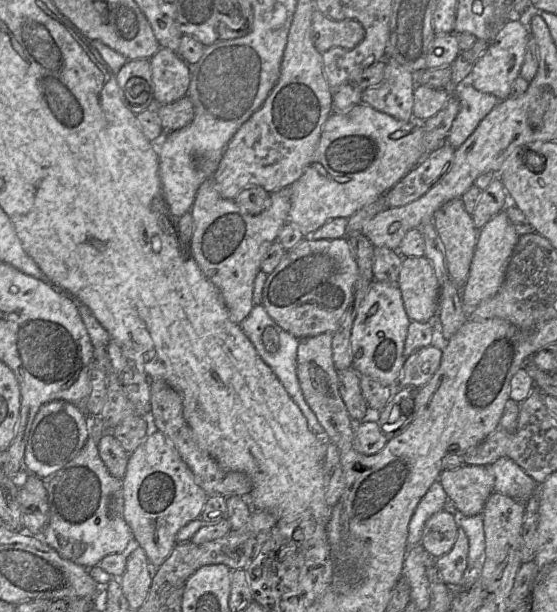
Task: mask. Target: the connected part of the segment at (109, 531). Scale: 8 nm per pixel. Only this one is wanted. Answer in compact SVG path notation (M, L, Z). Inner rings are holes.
M100 415L89 416L88 438L79 453L57 472L50 488L51 512L41 538L57 553L86 568L97 566L106 556L124 553L134 540L133 533L123 517L122 479L114 477L102 461L98 452L98 442L104 434L104 421Z

